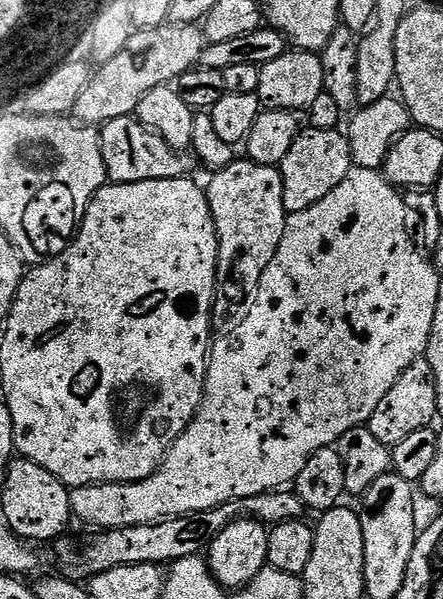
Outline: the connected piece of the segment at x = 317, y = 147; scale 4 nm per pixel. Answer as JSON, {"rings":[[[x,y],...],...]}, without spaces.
{"rings":[[[303,128],[296,143],[292,143],[292,151],[284,155],[280,168],[284,179],[284,207],[287,214],[308,211],[312,203],[320,203],[328,191],[333,191],[352,168],[347,134],[338,129],[320,131]]]}

